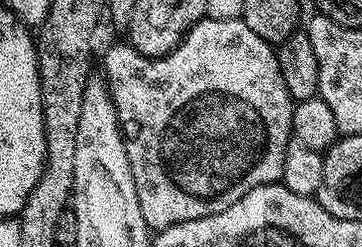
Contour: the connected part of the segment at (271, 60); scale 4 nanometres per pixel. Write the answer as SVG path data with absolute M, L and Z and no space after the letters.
M206 17L197 21L186 32L186 37L168 55L163 57L145 57L140 55L128 43L114 45L102 57L102 73L114 97L114 106L118 122L122 128L122 138L126 140L128 163L132 167L132 179L136 179L136 195L140 199L140 211L144 211L144 219L152 231L167 229L176 223L184 223L192 219L204 219L208 215L216 215L232 203L236 203L258 185L273 185L281 182L284 171L284 155L286 148L292 143L292 115L296 102L288 95L288 87L284 87L284 75L280 75L280 63L275 46L269 41L260 39L252 27L243 21L228 19L212 19Z

